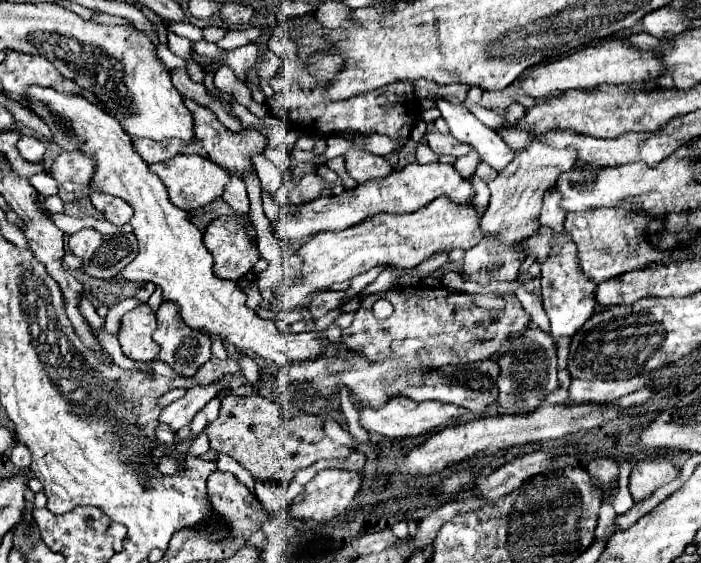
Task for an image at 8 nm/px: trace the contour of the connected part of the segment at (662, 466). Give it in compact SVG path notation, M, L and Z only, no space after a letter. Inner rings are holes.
M639 462L629 478L629 490L633 500L645 500L655 488L671 482L677 474L679 466L671 462Z

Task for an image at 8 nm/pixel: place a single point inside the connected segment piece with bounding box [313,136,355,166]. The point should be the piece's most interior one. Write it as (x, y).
(338, 145)

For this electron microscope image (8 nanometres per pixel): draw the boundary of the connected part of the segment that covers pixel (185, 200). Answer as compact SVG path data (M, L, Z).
M183 154L183 156L175 156L161 164L151 164L149 168L167 186L171 202L183 210L195 210L195 208L211 204L213 200L223 196L227 184L231 182L231 176L227 176L227 172L223 172L223 168L219 168L217 164L211 164L211 160L203 160L201 156Z

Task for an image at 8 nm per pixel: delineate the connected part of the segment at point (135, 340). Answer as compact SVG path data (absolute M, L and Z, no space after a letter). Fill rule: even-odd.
M141 304L139 308L123 316L123 324L119 330L119 342L127 358L149 362L159 354L159 344L155 344L153 340L155 324L157 324L155 312L151 310L149 304Z

